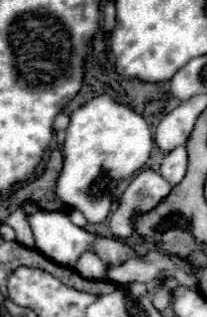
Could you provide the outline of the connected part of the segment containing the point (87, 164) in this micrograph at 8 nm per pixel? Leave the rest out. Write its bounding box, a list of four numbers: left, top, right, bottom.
[56,94,152,224]

